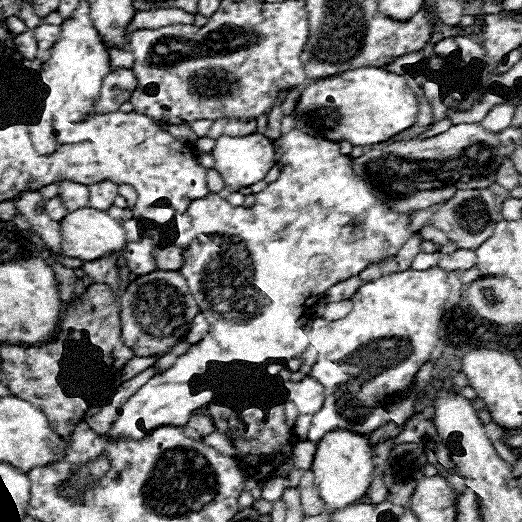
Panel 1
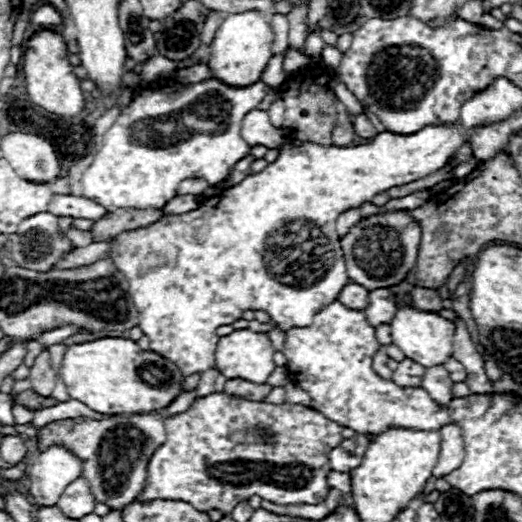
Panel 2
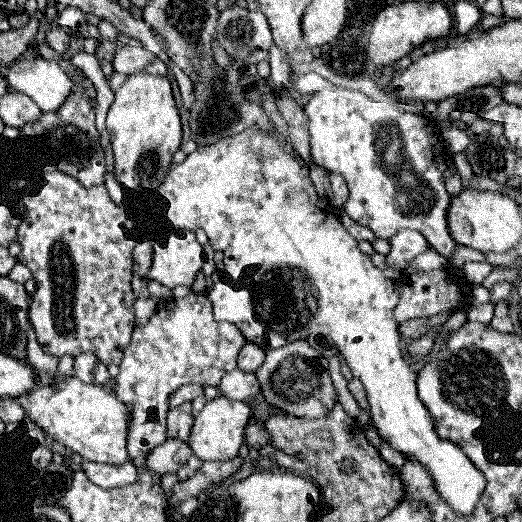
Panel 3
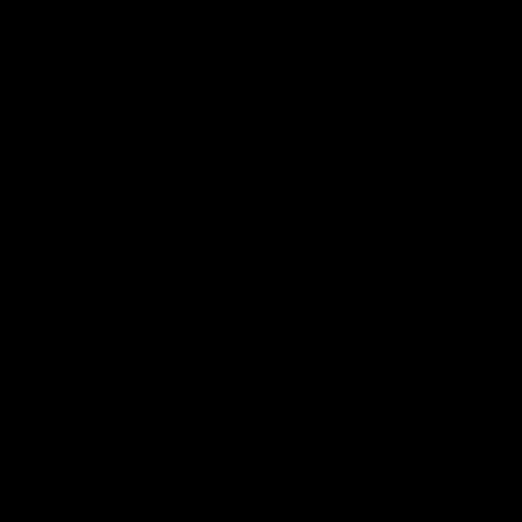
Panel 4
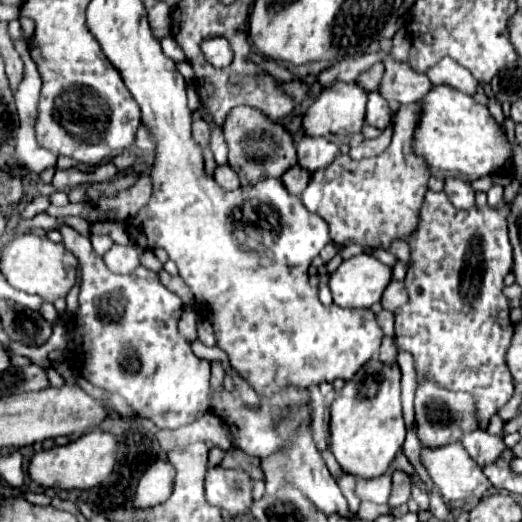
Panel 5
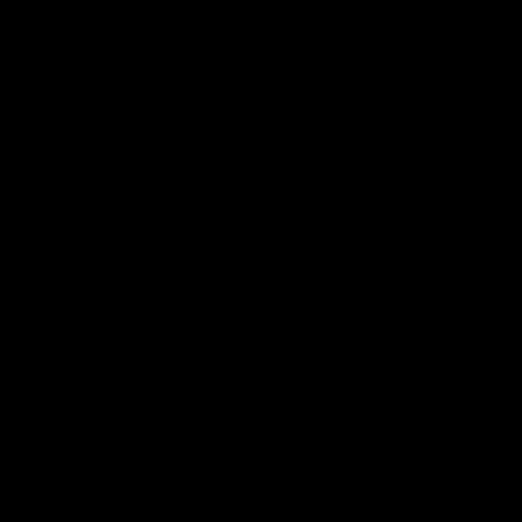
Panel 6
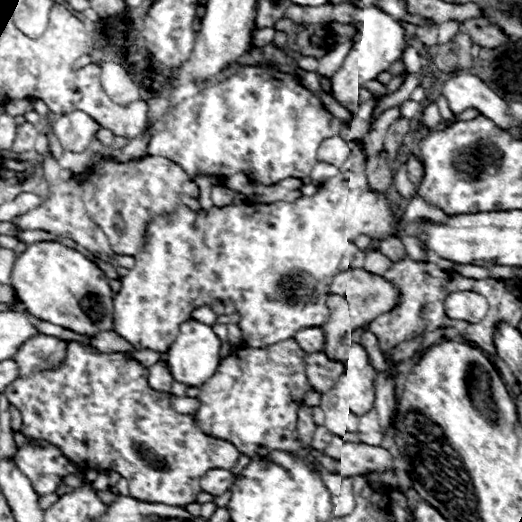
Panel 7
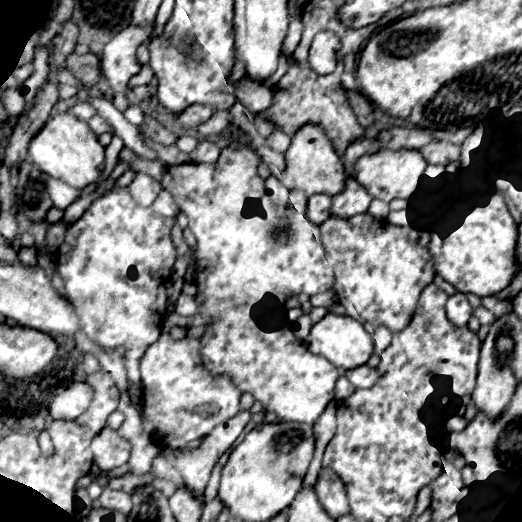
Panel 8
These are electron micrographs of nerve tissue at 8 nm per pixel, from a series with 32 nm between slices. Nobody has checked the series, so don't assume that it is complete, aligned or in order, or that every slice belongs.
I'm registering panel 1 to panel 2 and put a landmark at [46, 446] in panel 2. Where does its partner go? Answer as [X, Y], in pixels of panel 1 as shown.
[415, 22]

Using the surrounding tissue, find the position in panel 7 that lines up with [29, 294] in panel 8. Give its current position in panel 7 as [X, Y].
[225, 39]

